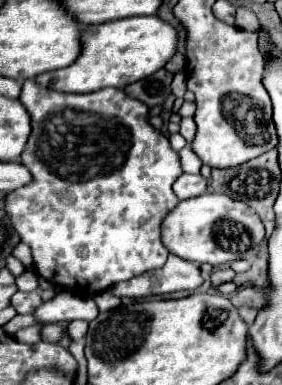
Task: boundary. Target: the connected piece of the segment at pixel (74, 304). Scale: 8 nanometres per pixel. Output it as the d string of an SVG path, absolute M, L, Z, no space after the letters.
M62 291L52 299L44 301L32 315L40 325L70 323L74 319L92 321L98 315L98 307L92 297L76 297L76 293Z

